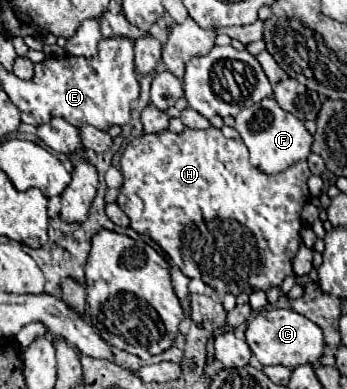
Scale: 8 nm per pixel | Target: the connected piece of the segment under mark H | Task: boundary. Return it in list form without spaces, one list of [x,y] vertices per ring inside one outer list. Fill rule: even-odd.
[[[185,128],[181,134],[175,132],[159,132],[159,134],[143,134],[139,138],[135,138],[123,152],[121,156],[121,172],[123,172],[123,186],[119,190],[119,198],[117,204],[119,208],[131,218],[131,228],[139,234],[147,234],[149,238],[153,238],[173,260],[173,264],[187,276],[187,278],[201,278],[205,284],[209,284],[217,294],[241,294],[241,292],[255,292],[255,290],[263,290],[267,292],[269,288],[281,286],[281,282],[287,276],[295,276],[293,272],[293,258],[301,246],[301,236],[299,230],[303,228],[301,222],[301,208],[309,198],[309,188],[307,188],[307,180],[311,176],[311,170],[307,166],[307,162],[297,162],[293,166],[289,166],[287,170],[279,172],[279,174],[265,174],[261,170],[257,170],[255,166],[251,166],[249,162],[249,152],[247,146],[243,144],[243,140],[227,140],[219,128],[207,128],[207,130],[193,130],[193,128]]]

